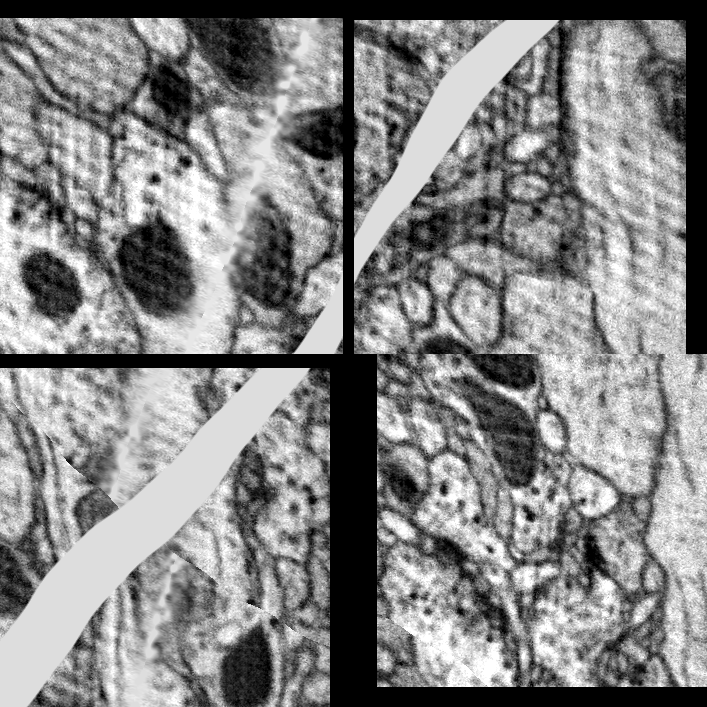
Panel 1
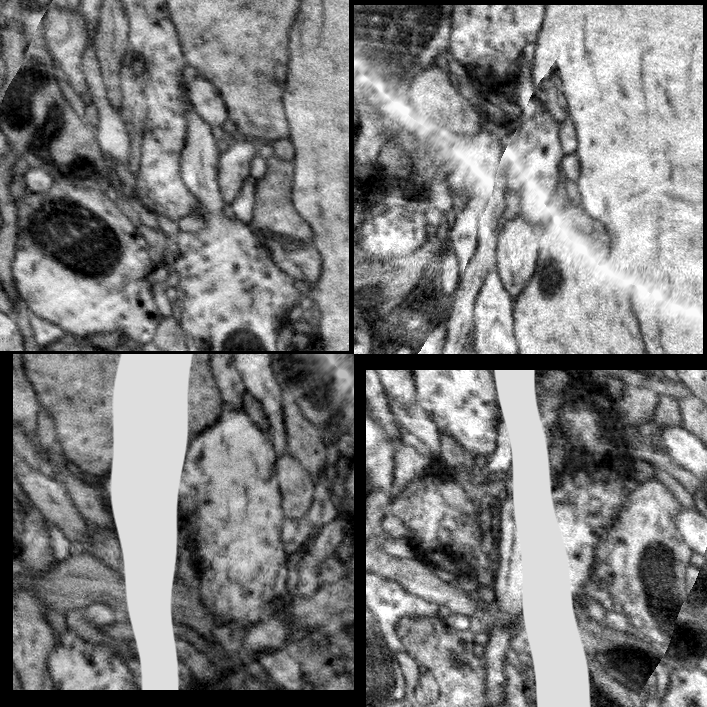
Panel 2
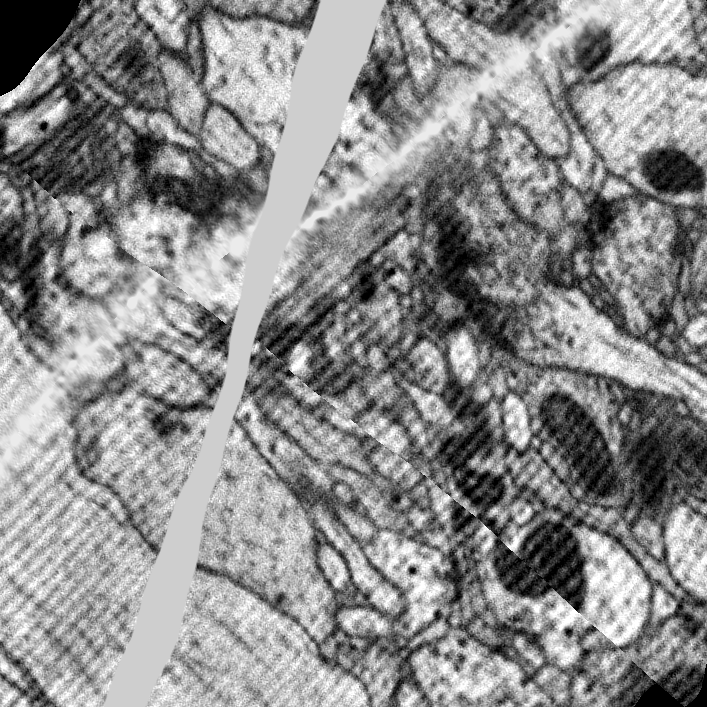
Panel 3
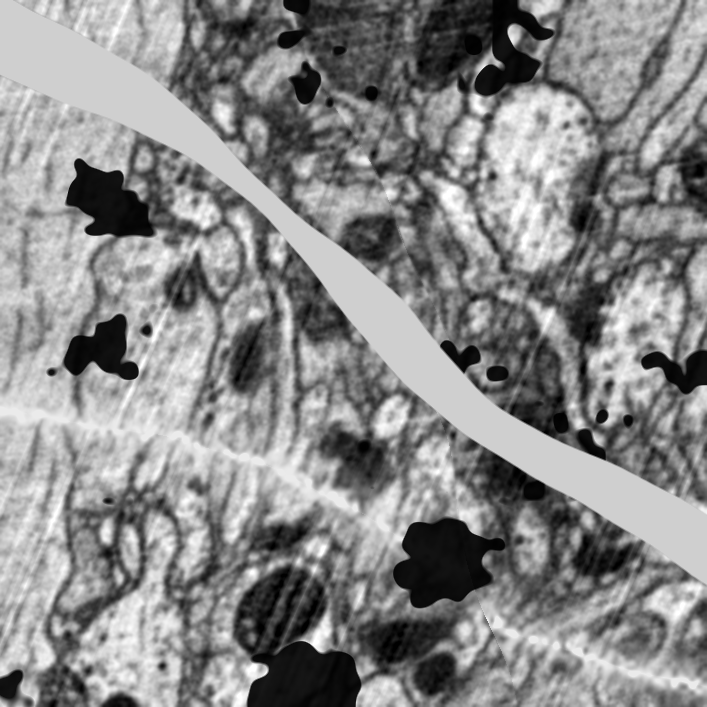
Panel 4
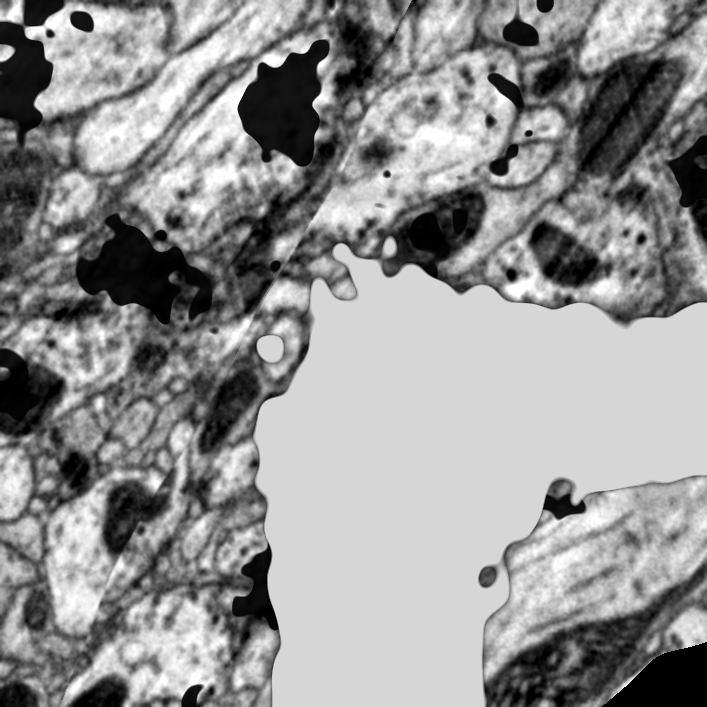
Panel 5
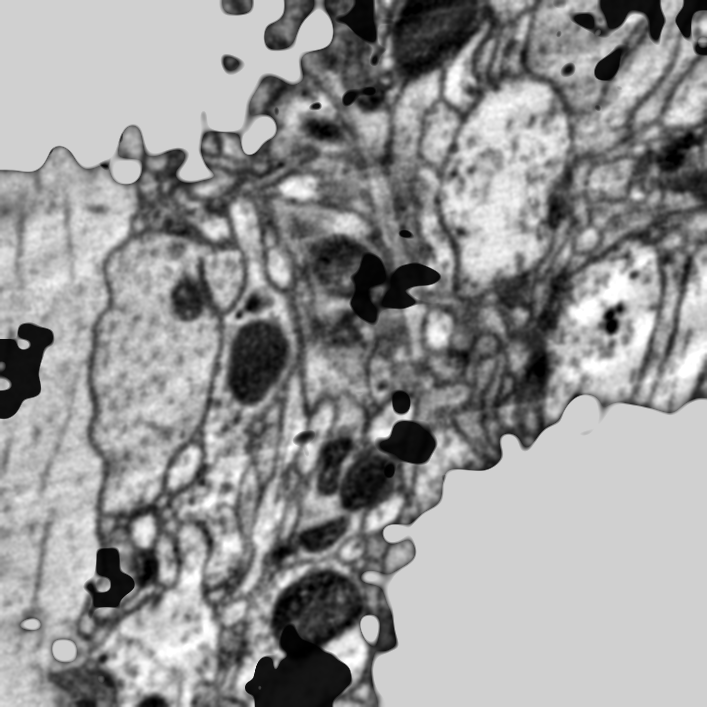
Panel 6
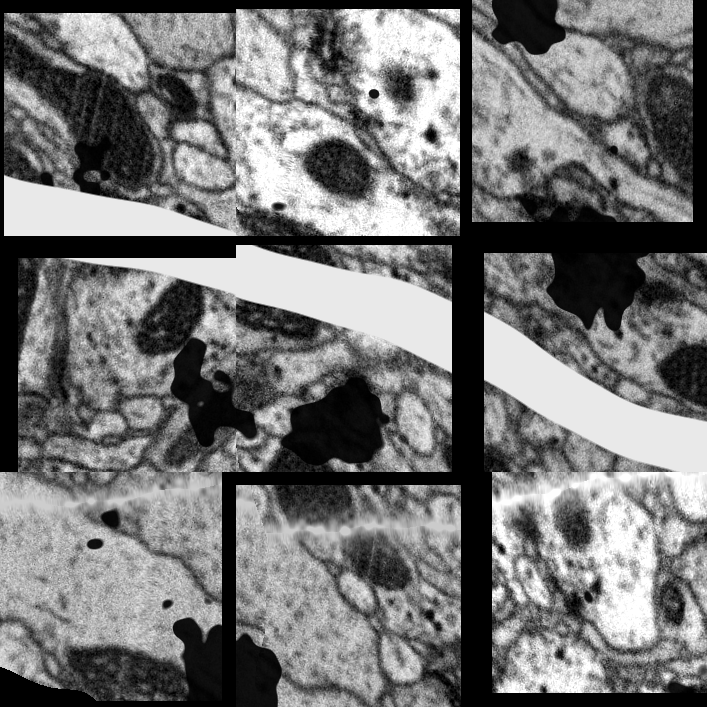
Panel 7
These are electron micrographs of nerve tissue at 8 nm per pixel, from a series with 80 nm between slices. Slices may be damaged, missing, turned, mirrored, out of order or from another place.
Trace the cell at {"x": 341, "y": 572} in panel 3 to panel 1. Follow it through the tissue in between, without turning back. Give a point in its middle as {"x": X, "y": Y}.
{"x": 552, "y": 432}

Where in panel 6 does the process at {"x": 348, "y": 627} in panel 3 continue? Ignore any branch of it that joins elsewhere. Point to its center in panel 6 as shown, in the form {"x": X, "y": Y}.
{"x": 165, "y": 565}

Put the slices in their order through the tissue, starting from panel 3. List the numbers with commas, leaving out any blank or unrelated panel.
3, 2, 4, 6, 5, 7, 1

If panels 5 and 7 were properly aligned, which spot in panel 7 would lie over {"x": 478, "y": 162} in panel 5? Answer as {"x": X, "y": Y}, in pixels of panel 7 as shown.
{"x": 236, "y": 185}

